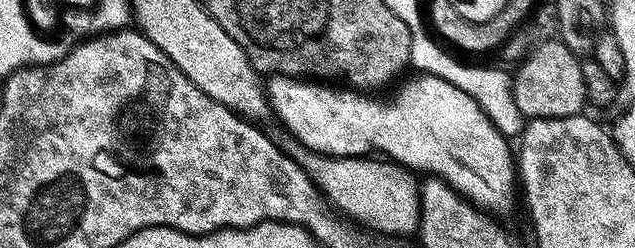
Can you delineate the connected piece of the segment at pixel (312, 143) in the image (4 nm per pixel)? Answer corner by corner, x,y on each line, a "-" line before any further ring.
417,73
417,74
414,74
413,76
415,76
414,79
407,80
406,83
403,84
402,87
399,88
398,91
395,92
394,95
390,97
390,99
377,99
377,98
381,98
381,97
374,97
372,94
369,94
369,93
363,93
361,98
353,99
353,96
357,92
356,90
353,90
353,89
347,89
344,95
329,95
329,85
322,85
320,82
317,82
317,81
302,81
301,79
288,79
286,77
286,75
272,76
272,78
270,78
267,83
267,94
269,96
269,106
271,108
272,114
274,116
278,115
278,117
281,118
282,125
285,126
286,129
289,130
291,134
293,134
292,138
294,140
296,140
296,142
302,143
305,147
308,147
309,150
311,150
311,151
316,151
322,155
331,155
334,157
365,157
370,154
368,151
371,150
372,147
374,147
375,150
382,151
382,153
385,154
382,156
388,157
390,160
392,160
392,162
394,164
400,165
402,168
408,169
410,172
418,173
417,171
426,171
424,173
426,176
436,177
436,178
440,178
440,179
446,181
447,184
449,184
449,186
454,188
454,190
456,190
456,192
460,193
460,195
463,198
470,201
470,203
475,205
475,207
479,208
480,210
483,210
487,213
493,214
494,216
497,216
497,217
501,217
499,215
509,214
515,207
515,189
516,189
516,193
517,193
517,167
515,164
515,157
514,157
513,151
510,151
510,149
509,149
510,142
508,141
508,138
504,137
503,134
498,129
496,129
495,126
493,126
491,124
490,119
488,118
486,113
484,113
484,111
482,110
480,105
477,104
475,102
475,100
472,99
472,97
467,95
467,93
465,93
465,91
461,91
461,89
459,89
459,88
455,87
455,85
445,81
445,79
443,79
443,78
439,78
439,76
433,76
433,75
422,74
422,73

